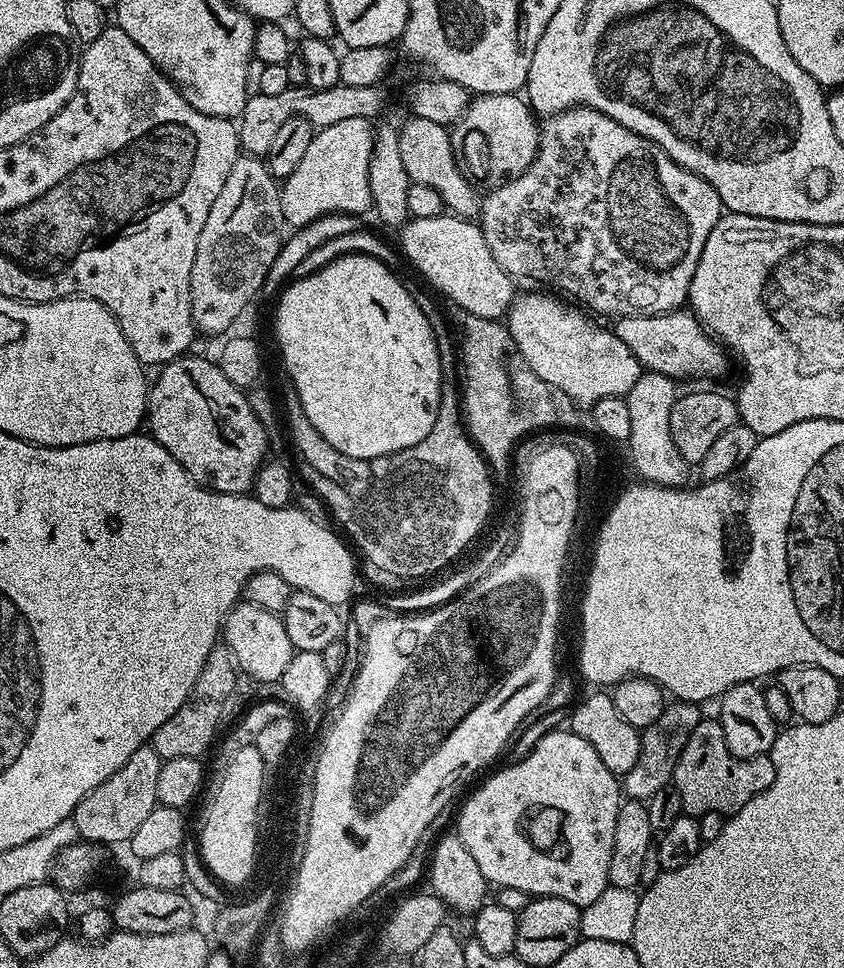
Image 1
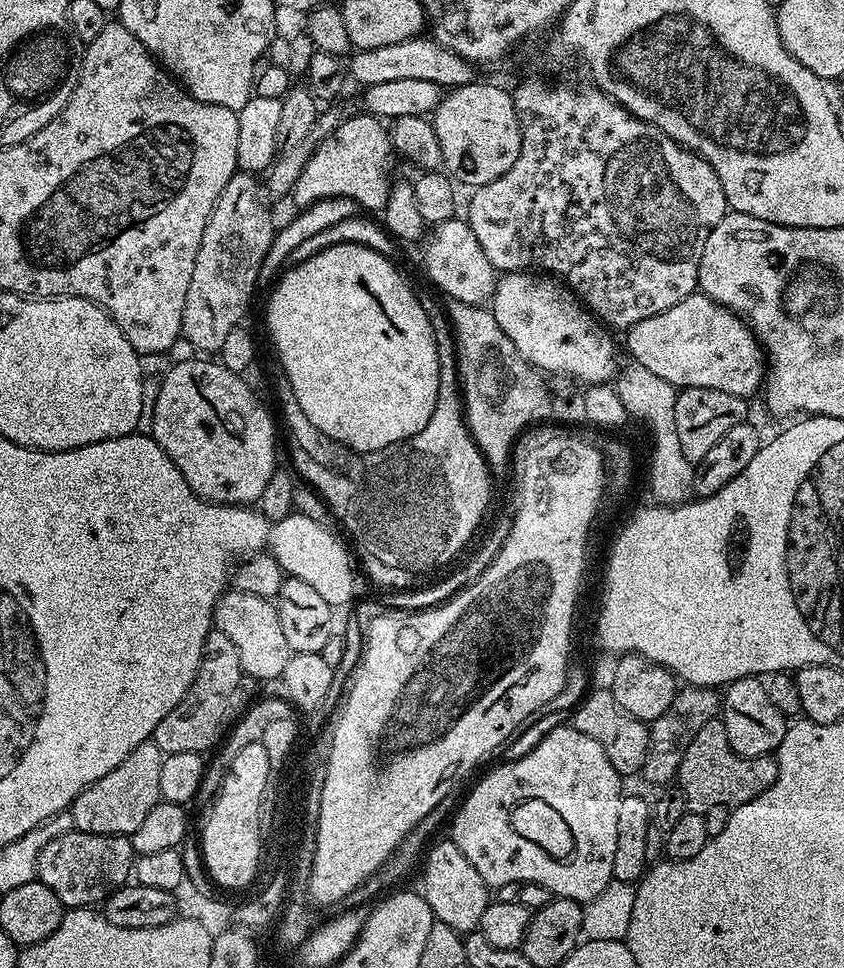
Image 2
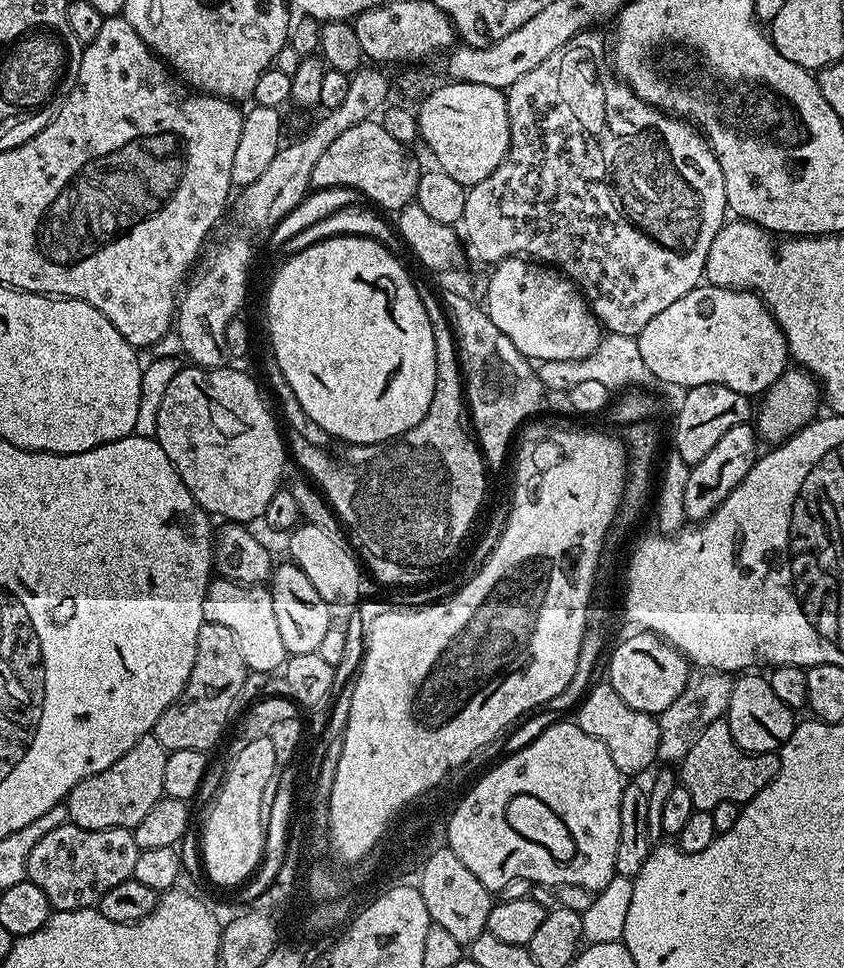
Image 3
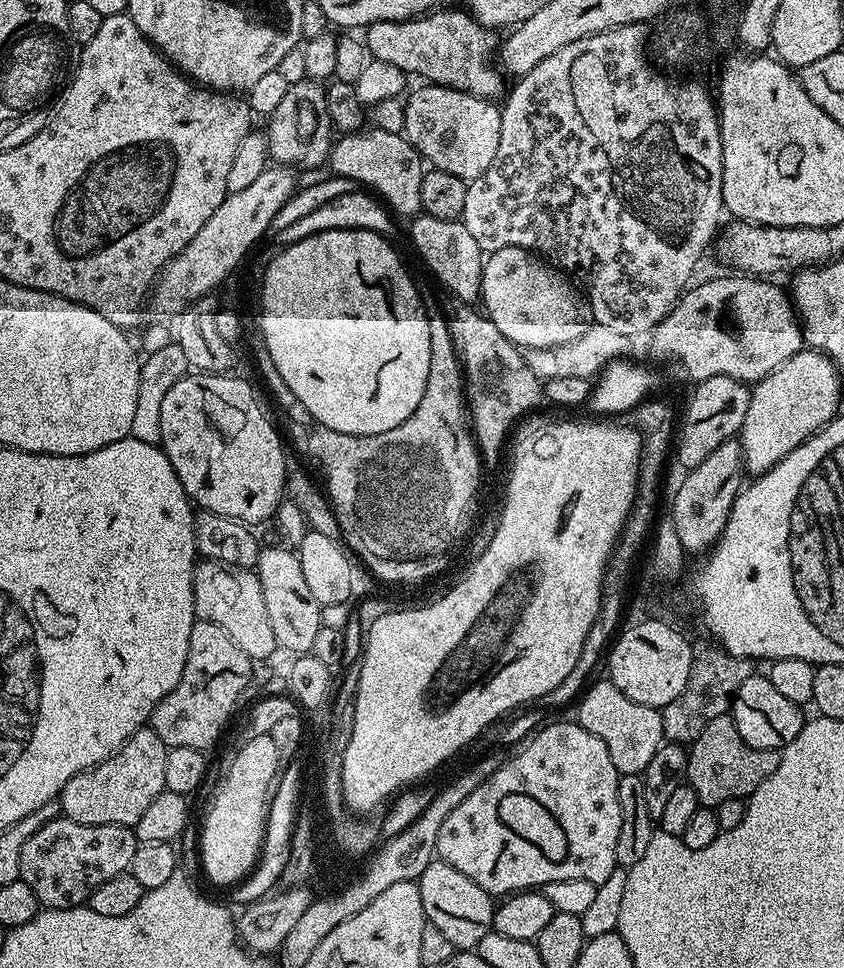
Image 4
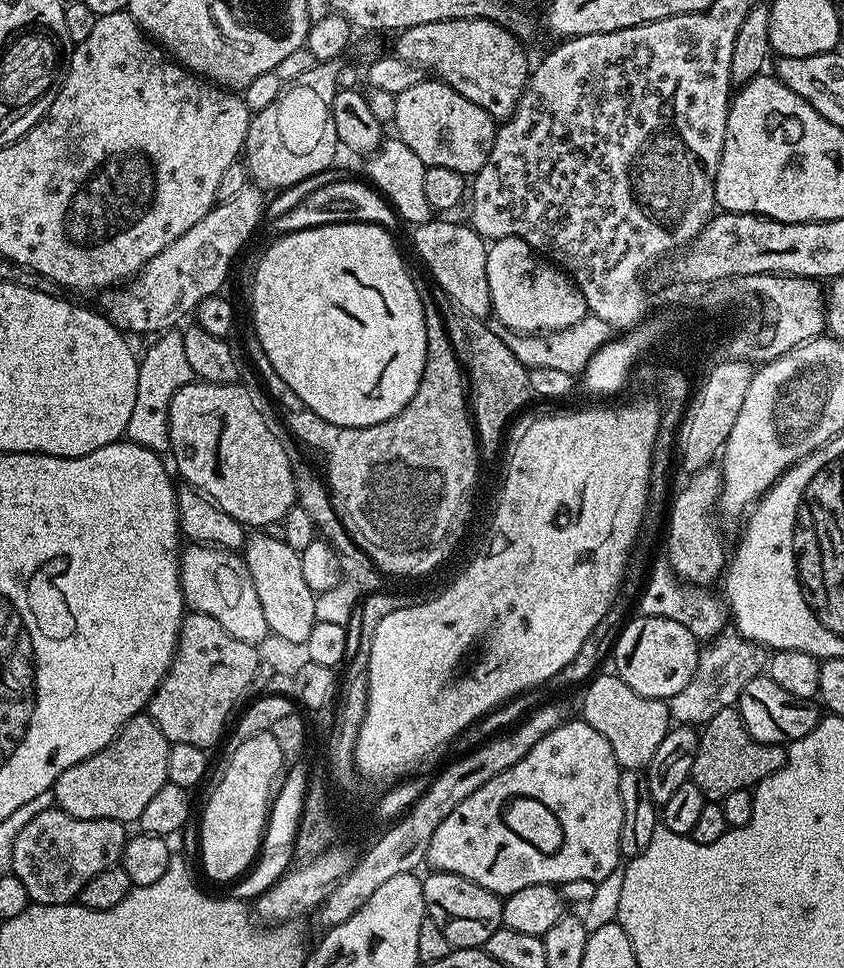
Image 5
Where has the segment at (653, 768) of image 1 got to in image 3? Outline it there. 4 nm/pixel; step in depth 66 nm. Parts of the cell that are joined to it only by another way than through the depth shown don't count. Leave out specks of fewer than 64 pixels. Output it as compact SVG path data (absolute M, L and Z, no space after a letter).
M704 670L696 675L689 679L682 694L678 694L678 698L674 698L672 705L665 712L659 713L658 757L661 761L679 762L683 760L684 755L690 750L690 746L694 746L694 742L700 737L700 731L706 726L710 726L710 722L721 719L727 713L734 683L733 677L727 672L715 670Z

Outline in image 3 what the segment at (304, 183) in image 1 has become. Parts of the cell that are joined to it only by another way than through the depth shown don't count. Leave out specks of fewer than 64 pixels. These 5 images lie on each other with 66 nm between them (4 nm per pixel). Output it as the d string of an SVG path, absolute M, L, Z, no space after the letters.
M375 119L363 120L338 134L334 142L318 158L314 165L311 187L354 188L365 201L373 200L377 209L399 213L400 209L416 199L416 187L420 181L421 165L416 165L409 149L398 142L398 138L386 134L383 123Z

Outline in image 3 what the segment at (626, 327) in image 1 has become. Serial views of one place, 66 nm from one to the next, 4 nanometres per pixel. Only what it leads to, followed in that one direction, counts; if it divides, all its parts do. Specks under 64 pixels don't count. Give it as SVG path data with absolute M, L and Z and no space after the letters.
M707 282L697 284L694 290L678 298L678 302L666 306L662 314L650 318L636 341L638 350L642 350L642 362L646 362L646 370L650 370L653 381L677 384L680 390L717 384L730 386L730 390L738 390L738 394L756 398L767 392L790 364L784 331L772 317L768 305L756 293L739 288L717 288Z

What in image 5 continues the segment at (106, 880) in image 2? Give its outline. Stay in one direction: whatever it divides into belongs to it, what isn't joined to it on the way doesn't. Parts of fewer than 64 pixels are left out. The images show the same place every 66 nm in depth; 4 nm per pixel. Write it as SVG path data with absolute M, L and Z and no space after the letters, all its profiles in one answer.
M61 808L42 810L22 828L14 842L11 875L26 886L33 904L70 904L95 875L121 863L129 829L118 820L74 818Z

